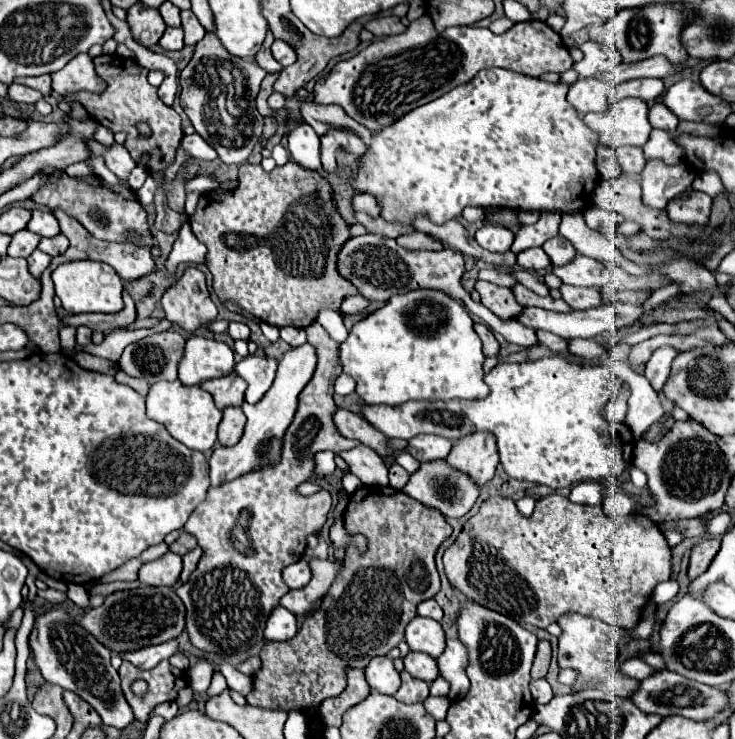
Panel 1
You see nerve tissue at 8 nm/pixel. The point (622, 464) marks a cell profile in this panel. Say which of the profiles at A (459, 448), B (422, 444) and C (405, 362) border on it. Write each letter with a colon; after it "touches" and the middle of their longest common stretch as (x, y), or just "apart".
A: touches (485, 432)
B: touches (432, 434)
C: touches (436, 401)

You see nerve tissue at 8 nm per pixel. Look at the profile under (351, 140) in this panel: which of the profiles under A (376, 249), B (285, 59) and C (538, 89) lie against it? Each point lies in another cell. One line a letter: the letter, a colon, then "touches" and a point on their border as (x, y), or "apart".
A: apart
B: apart
C: touches (348, 151)

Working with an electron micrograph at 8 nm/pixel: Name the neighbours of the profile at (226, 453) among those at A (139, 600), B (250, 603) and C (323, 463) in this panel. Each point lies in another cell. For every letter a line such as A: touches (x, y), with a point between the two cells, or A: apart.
A: apart
B: touches (287, 427)
C: apart

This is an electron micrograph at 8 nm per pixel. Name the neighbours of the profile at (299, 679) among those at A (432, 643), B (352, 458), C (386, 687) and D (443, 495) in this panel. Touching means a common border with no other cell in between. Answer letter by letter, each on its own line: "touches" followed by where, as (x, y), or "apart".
A: touches (407, 624)
B: touches (375, 485)
C: touches (372, 658)
D: touches (423, 503)

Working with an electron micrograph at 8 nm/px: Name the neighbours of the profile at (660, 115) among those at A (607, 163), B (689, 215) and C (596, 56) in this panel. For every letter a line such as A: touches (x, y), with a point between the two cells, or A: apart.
A: apart
B: apart
C: apart

